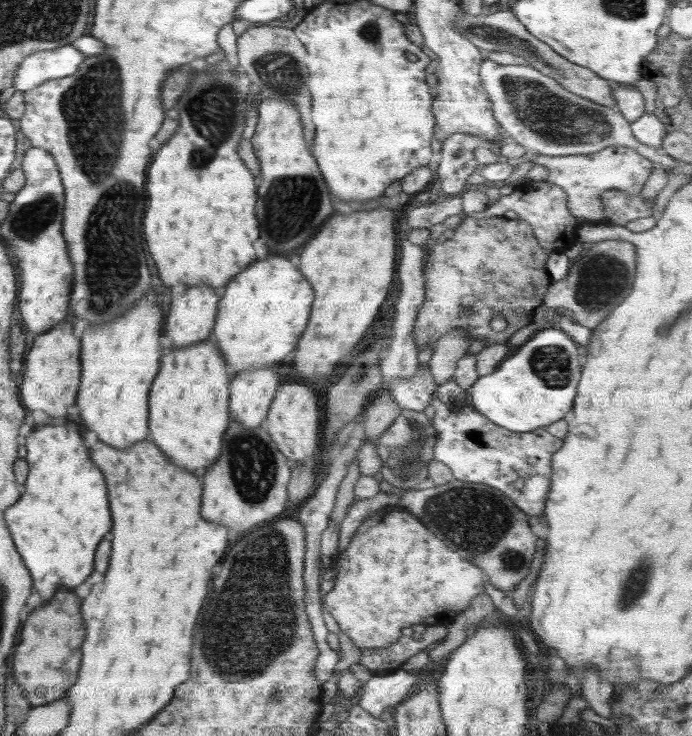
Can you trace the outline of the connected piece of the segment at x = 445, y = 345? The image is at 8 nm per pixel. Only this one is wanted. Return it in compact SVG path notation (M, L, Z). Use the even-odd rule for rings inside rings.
M454 329L436 341L436 348L429 361L436 386L454 376L457 362L467 353L470 343L468 331L462 329Z

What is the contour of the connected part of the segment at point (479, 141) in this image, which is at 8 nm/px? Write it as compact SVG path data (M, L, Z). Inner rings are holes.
M452 133L450 137L446 137L443 140L442 150L440 150L440 166L438 166L438 176L442 179L440 184L445 196L460 195L465 190L467 179L480 168L479 163L475 160L475 151L480 146L489 149L493 146L493 142L490 139L484 139L478 135L470 135L468 133Z

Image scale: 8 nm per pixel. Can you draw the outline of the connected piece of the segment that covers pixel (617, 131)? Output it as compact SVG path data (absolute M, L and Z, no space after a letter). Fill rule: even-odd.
M482 59L480 63L480 82L492 101L492 114L506 133L509 140L522 145L526 150L535 150L539 155L568 156L597 154L608 146L624 146L650 160L654 166L662 167L666 158L663 150L656 151L636 140L631 129L631 122L622 116L616 107L602 106L587 98L578 96L562 88L553 78L542 74L530 65L498 64L490 59Z

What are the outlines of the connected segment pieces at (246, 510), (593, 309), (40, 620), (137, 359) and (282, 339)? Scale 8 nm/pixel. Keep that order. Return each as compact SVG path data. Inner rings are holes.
M231 421L226 429L222 438L222 454L206 472L206 482L202 478L202 518L242 535L254 526L284 516L291 470L286 456L261 426L245 430L236 421Z
M603 240L582 250L568 274L550 284L543 303L547 307L564 307L574 321L592 330L630 295L635 276L636 245L621 240Z
M62 588L50 602L34 610L22 628L22 640L20 646L16 646L12 670L16 685L20 686L31 707L62 699L76 682L80 668L80 646L84 640L78 600L80 598L72 594L72 590Z
M150 294L120 318L102 326L86 327L80 338L82 374L75 402L80 407L77 421L83 429L94 432L100 442L116 450L126 450L134 442L148 438L150 388L161 367L158 340L163 334L162 320L162 308L156 296Z
M269 253L236 274L221 291L219 300L209 338L222 352L233 379L246 370L273 368L296 348L310 318L314 292L289 258Z

